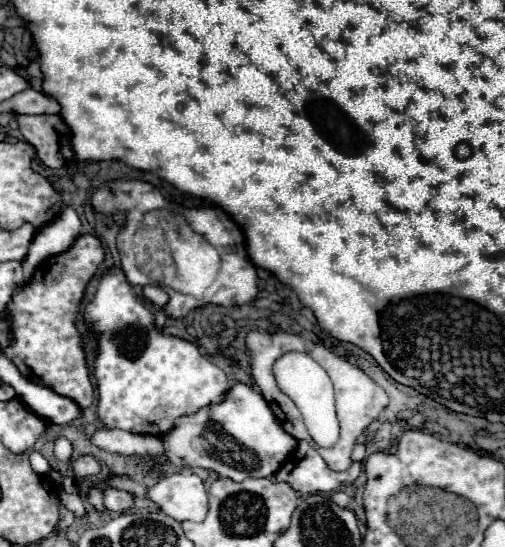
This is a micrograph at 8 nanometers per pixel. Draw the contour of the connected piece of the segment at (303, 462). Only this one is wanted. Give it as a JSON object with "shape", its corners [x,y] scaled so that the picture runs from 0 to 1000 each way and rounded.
{"shape":[[[594,806],[586,824],[566,839],[566,846],[554,854],[554,861],[543,872],[554,883],[578,887],[586,901],[610,905],[626,898],[661,901],[677,887],[701,883],[713,861],[717,846],[697,846],[685,861],[657,861],[653,854],[642,850],[642,839],[614,810]]]}

